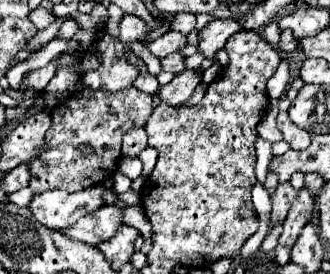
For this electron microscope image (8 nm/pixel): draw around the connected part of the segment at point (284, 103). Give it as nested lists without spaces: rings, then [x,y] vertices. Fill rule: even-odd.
[[[283,96],[279,100],[279,116],[277,116],[277,128],[283,132],[283,139],[294,150],[304,150],[310,143],[310,134],[307,134],[303,128],[295,126],[289,118],[287,118],[287,108],[289,108],[289,98]]]

